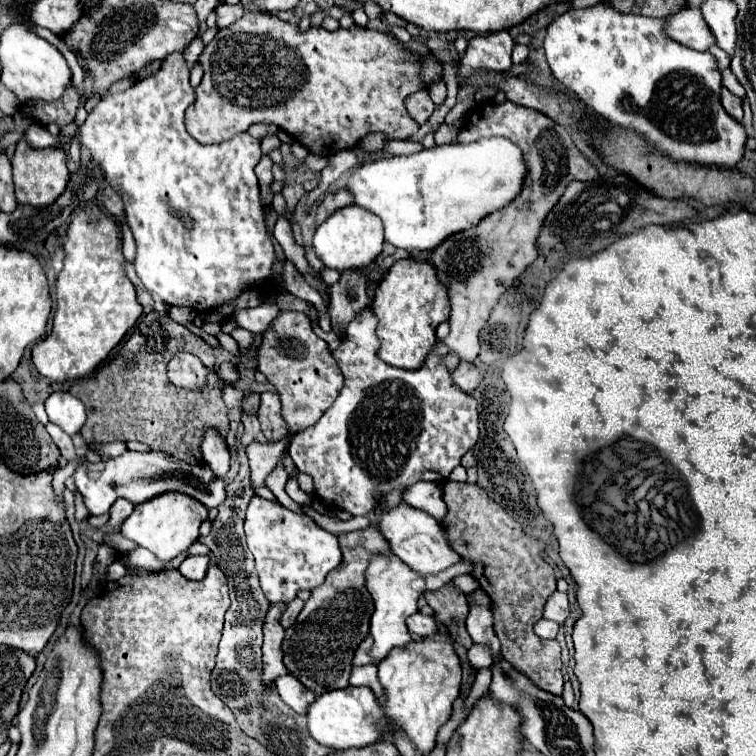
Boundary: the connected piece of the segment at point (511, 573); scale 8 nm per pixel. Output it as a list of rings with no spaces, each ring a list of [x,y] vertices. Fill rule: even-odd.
[[[447,481],[443,485],[443,501],[447,515],[439,523],[449,545],[473,563],[473,577],[491,599],[493,629],[501,641],[503,657],[525,671],[535,685],[560,696],[563,691],[561,647],[557,641],[541,639],[533,631],[533,625],[543,617],[543,605],[557,589],[555,571],[543,559],[545,543],[527,535],[479,485]]]

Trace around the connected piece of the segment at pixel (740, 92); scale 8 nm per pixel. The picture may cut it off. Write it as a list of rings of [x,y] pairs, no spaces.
[[[729,69],[723,71],[723,85],[725,85],[731,93],[735,93],[739,99],[745,99],[745,89],[739,85],[739,81],[733,77],[733,73],[731,73]]]

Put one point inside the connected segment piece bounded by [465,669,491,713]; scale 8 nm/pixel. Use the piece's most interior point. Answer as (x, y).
(483, 677)

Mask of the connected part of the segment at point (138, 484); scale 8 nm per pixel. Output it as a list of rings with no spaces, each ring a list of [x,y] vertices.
[[[125,451],[119,457],[105,459],[99,463],[85,461],[75,469],[73,481],[75,481],[75,487],[81,493],[83,503],[91,515],[107,513],[119,497],[129,499],[131,503],[139,505],[139,503],[145,503],[145,501],[149,501],[157,495],[169,493],[169,491],[185,493],[197,501],[201,501],[207,509],[219,507],[221,501],[225,501],[223,481],[219,477],[215,477],[207,465],[189,465],[189,463],[179,461],[173,455],[167,455],[161,451],[151,451],[151,453]]]

